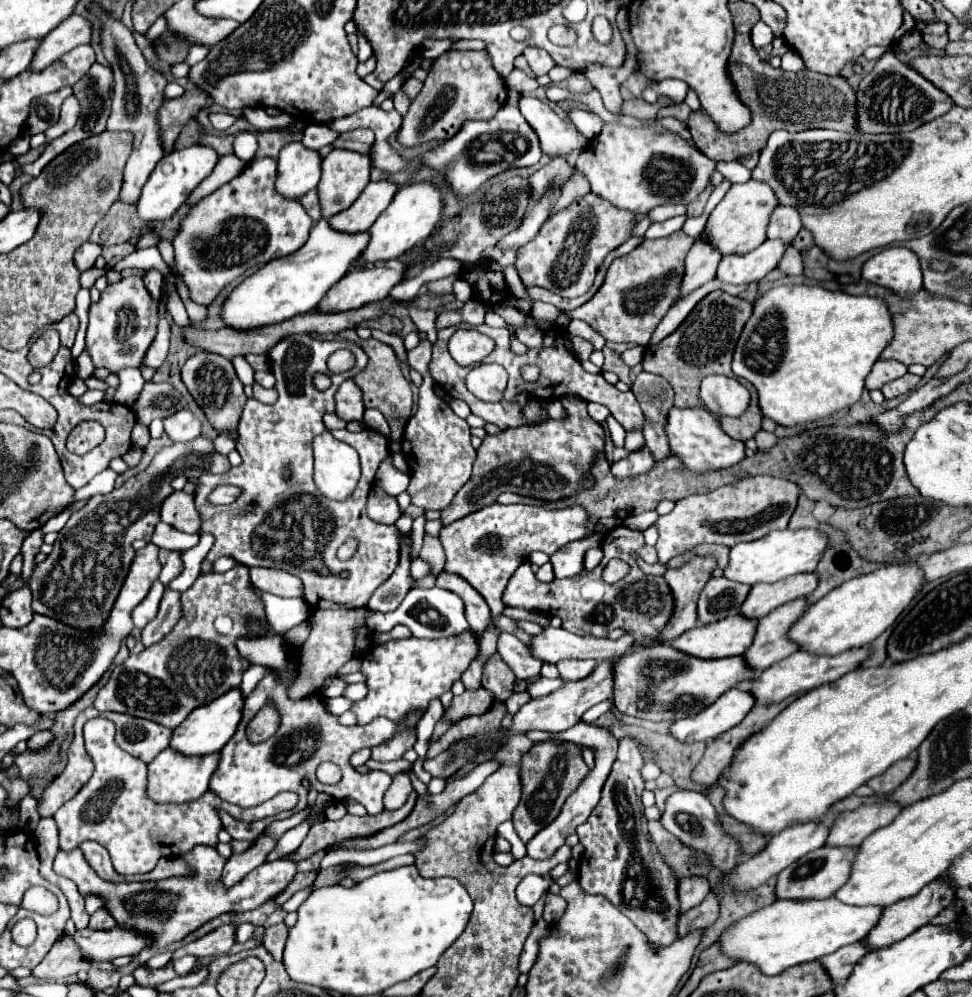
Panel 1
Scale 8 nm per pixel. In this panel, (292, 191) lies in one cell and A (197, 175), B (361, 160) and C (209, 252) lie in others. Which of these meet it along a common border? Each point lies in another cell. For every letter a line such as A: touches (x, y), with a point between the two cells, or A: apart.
A: apart
B: touches (321, 172)
C: touches (277, 189)

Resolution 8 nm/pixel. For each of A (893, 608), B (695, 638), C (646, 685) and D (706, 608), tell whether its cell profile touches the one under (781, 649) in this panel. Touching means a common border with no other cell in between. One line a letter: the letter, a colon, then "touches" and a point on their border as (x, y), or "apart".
A: touches (791, 627)
B: touches (753, 637)
C: touches (749, 664)
D: apart

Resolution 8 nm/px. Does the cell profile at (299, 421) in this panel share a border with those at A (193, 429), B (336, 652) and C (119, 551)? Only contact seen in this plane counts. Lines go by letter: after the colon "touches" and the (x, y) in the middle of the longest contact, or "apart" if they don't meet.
A: apart
B: touches (339, 606)
C: touches (212, 472)

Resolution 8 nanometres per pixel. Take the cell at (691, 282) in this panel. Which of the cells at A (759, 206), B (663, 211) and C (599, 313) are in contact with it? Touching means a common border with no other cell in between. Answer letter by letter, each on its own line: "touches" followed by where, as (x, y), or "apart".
A: touches (713, 244)
B: apart
C: touches (684, 267)

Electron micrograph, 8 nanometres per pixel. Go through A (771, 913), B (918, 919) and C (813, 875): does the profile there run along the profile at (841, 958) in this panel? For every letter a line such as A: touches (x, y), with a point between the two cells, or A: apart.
A: touches (839, 948)
B: touches (867, 944)
C: apart

